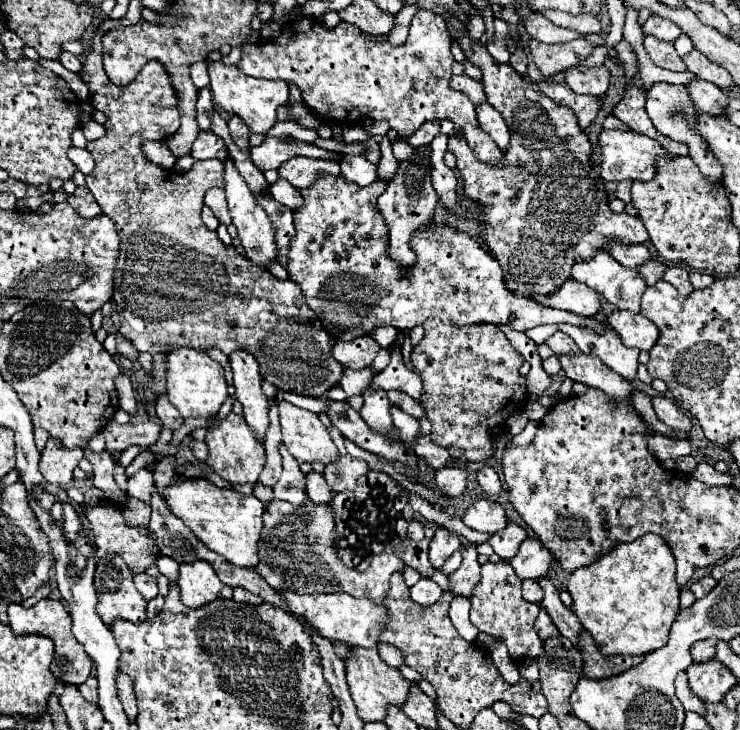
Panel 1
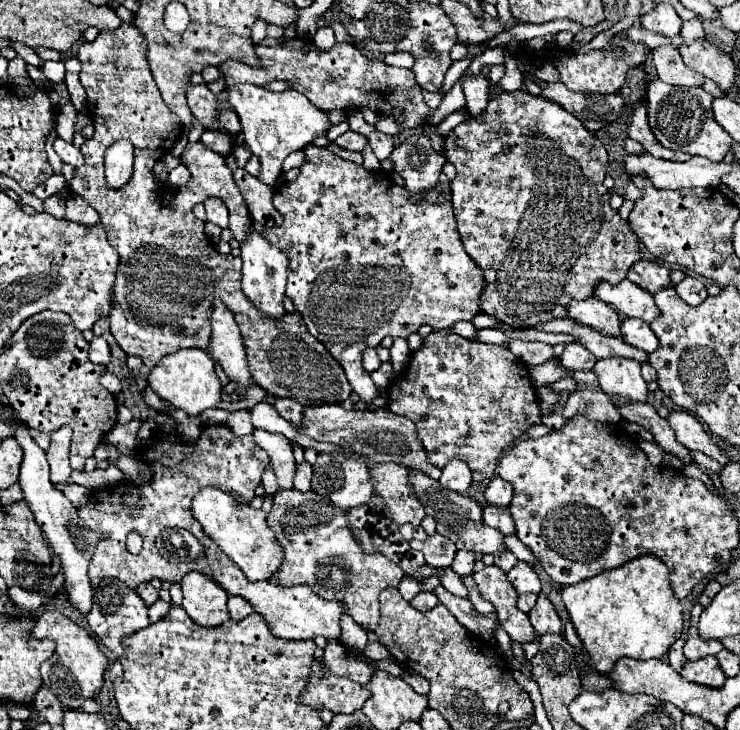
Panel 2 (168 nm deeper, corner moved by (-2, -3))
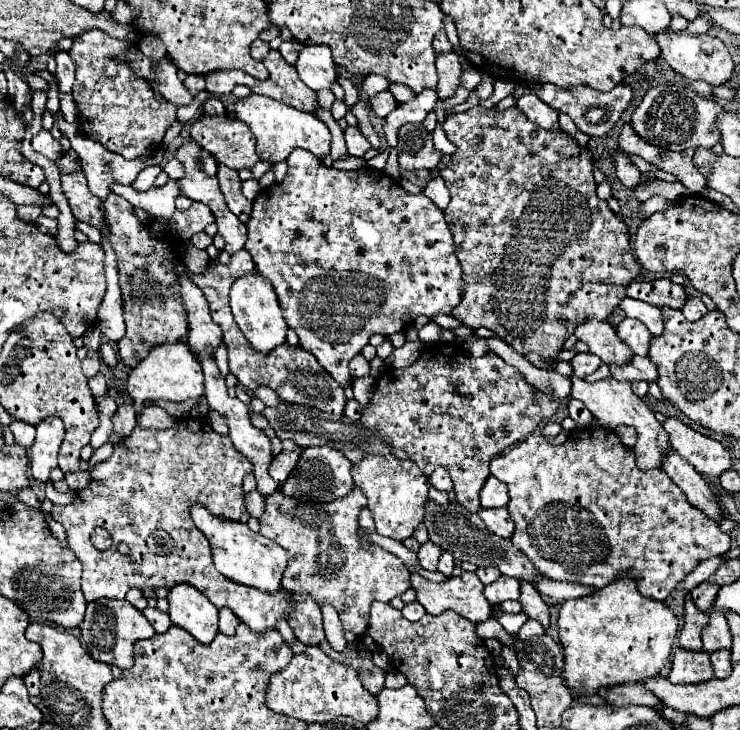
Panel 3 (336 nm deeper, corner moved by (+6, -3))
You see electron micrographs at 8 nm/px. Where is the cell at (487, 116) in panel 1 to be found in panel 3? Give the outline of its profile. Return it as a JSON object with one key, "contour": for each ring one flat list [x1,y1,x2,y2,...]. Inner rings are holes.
{"contour":[[455,52,437,54,437,72,439,72,439,84,437,84,437,96,439,98,453,98,457,88,461,86,461,74,463,68,459,64,459,58]]}

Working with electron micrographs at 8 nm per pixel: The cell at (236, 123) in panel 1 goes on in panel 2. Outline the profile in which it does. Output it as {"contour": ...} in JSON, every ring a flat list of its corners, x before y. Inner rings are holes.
{"contour":[[219,110,217,120,219,120,219,126,225,128,231,136,237,136,241,132,241,124,235,110]]}

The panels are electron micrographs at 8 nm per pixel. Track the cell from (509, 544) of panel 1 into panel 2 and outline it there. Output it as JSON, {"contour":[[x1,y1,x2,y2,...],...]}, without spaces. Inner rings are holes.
{"contour":[[513,552,497,554,497,556,495,556,495,566,497,566,497,568,501,568,503,572,509,572,517,562,519,562,519,560,515,558,515,554,513,554]]}

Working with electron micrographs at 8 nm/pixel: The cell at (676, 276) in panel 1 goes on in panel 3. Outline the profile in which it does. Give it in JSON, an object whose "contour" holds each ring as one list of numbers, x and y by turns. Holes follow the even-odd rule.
{"contour":[[689,296,681,312,683,312,689,320,699,320,703,314,707,314,707,308,705,308,705,304,701,302,701,298,697,298,697,296]]}

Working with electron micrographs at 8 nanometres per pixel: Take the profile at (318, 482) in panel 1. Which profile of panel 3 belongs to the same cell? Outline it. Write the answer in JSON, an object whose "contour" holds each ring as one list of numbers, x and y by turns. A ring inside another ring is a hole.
{"contour":[[281,452,279,456,275,456,269,466,271,478,281,486,289,478,297,460,299,460,299,452]]}

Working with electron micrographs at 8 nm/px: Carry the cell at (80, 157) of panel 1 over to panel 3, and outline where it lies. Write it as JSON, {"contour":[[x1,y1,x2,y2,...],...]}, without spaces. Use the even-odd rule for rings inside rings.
{"contour":[[41,130,41,132,31,140,31,144,33,144,33,150,35,150,35,152,47,156,49,160,59,160,59,158,63,156,61,144,59,144,59,142,51,136,51,132,47,132,47,130]]}

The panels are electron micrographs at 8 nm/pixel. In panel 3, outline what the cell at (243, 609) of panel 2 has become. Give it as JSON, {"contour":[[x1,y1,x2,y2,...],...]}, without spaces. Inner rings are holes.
{"contour":[[221,608,221,610,219,610,219,630,221,630,223,634,227,634,227,636,235,634,237,624,239,624,239,618,235,616,233,610,229,610,229,608]]}

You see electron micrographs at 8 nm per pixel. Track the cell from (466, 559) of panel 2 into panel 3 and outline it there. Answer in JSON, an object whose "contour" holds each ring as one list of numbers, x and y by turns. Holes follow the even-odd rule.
{"contour":[[443,552,441,558,439,558,437,570,443,572,443,574,447,574,447,576,451,576,453,568,455,568,455,558,453,558,453,554,451,554,451,552]]}

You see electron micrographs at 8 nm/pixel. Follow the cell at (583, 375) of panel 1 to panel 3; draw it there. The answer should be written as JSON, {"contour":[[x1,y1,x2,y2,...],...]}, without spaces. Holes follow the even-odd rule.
{"contour":[[667,450,667,458,663,458,661,466,667,476,685,492,687,500,697,506,701,512,705,512,709,518,719,522,723,518,723,510,711,490,711,486,705,482,705,478,685,460,677,454,677,450]]}

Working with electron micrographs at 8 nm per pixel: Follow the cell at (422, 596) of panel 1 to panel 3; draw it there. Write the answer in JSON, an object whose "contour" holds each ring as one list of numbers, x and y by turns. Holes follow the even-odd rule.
{"contour":[[415,600,415,602,409,602,409,604,405,604,403,606,403,616,407,618,407,620,411,620,411,622,415,622,415,620,421,620,423,618,423,614,425,614,425,608]]}

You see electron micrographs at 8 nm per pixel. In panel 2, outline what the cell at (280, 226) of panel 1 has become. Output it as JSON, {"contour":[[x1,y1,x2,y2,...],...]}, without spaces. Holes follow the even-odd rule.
{"contour":[[237,168,233,172,233,180,241,192,241,196,247,202,249,216,261,224,261,226,279,226,283,218,277,210,273,210,273,188,259,182,255,176,247,174,243,168]]}

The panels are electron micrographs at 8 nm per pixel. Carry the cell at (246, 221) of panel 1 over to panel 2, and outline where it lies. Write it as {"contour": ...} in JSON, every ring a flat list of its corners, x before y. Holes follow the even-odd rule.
{"contour":[[251,224,251,232,247,240,241,244,241,258,243,258,243,278,241,278,241,290,245,298,257,306,257,310,271,318,271,320,281,320,285,316,283,308,283,298,285,298,285,282,287,282,287,256,281,250,275,250,263,234,259,232,261,228]]}

